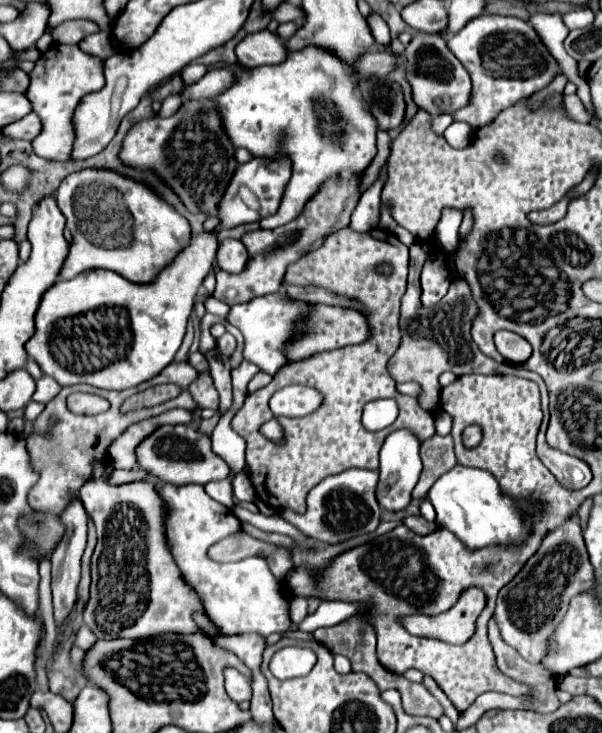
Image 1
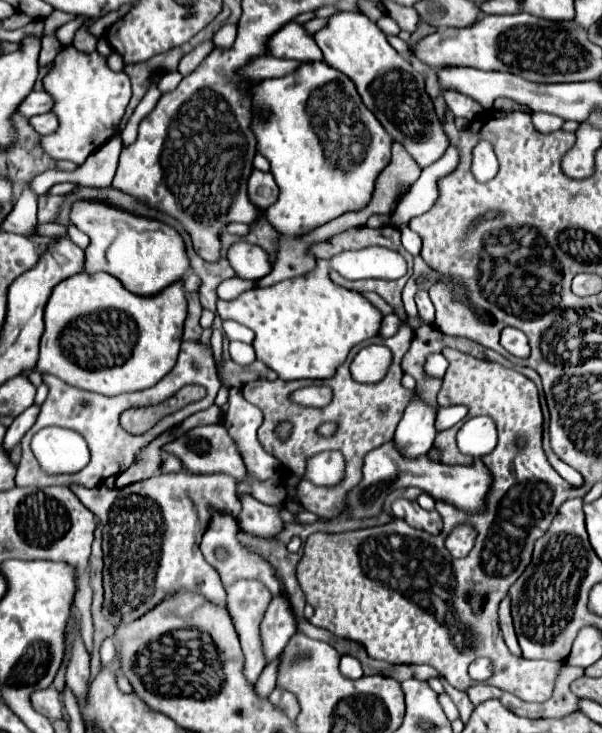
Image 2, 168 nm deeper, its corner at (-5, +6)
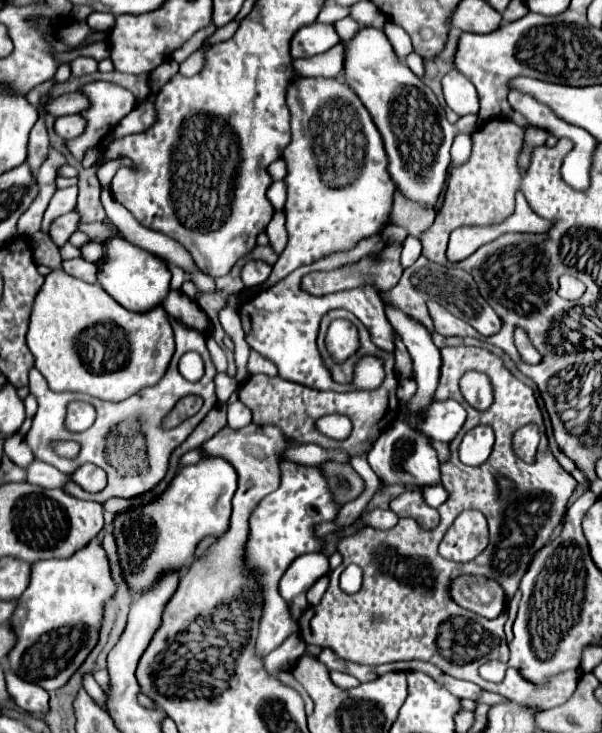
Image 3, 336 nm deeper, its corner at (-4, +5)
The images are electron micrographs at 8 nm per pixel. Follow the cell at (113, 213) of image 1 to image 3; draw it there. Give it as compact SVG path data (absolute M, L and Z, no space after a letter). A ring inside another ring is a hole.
M124 237L104 239L104 257L96 263L98 267L98 283L126 309L130 311L150 311L160 305L170 291L168 263L136 245L132 245Z

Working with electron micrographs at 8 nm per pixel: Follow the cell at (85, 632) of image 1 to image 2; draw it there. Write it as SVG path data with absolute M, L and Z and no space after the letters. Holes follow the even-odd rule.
M111 638L105 639L101 645L100 654L101 665L103 667L109 665L117 656L115 641Z

